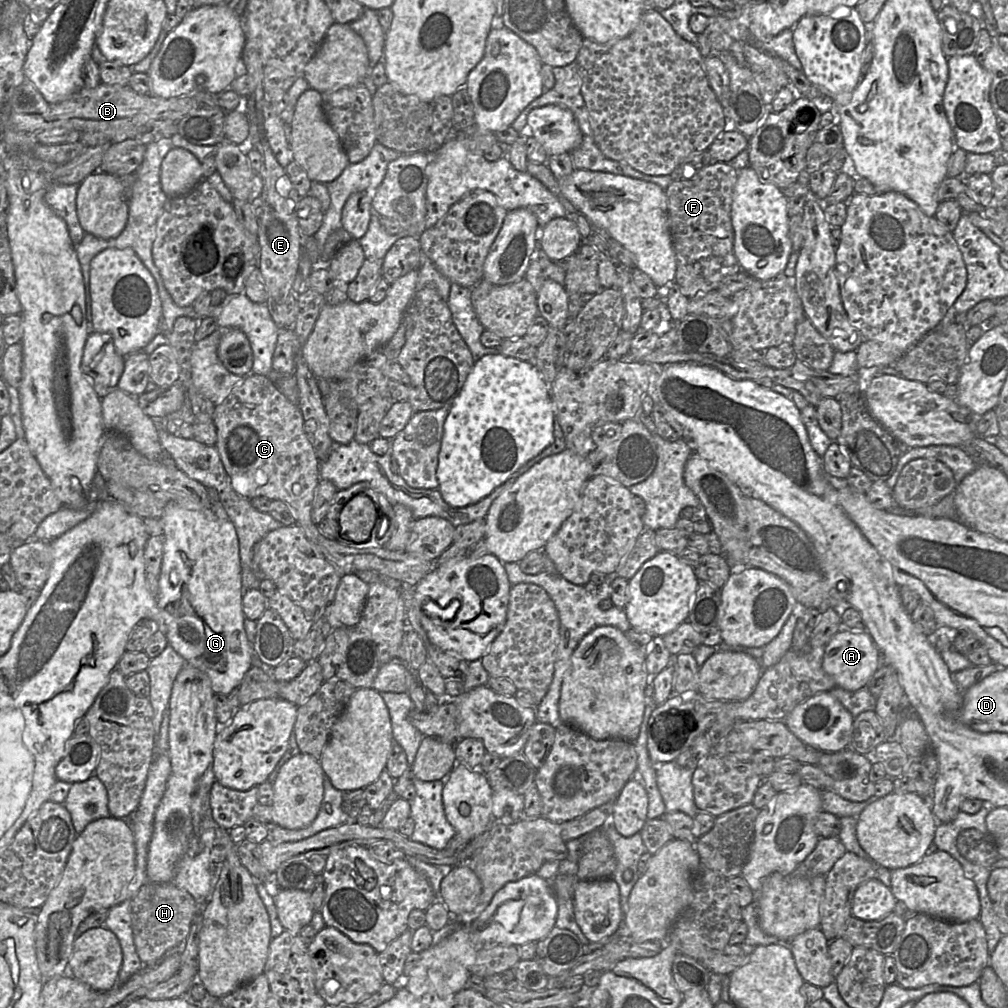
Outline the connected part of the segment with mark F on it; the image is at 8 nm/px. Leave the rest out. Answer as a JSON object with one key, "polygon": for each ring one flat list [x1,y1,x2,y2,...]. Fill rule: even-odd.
{"polygon":[[715,161,701,168,690,179,673,181,665,190,669,230,676,257,675,281,689,299,717,290,725,277,742,271,734,253,731,221,737,171,727,162]]}

